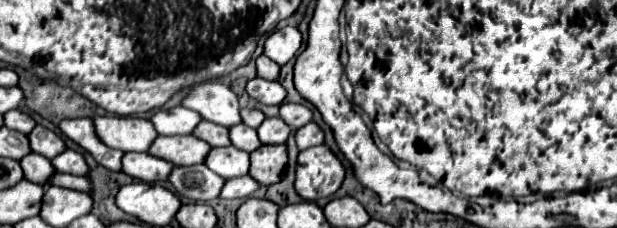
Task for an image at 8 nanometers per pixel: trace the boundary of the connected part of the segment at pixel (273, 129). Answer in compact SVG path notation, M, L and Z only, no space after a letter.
M270 117L264 119L264 123L256 129L256 133L264 145L278 145L278 143L286 143L290 135L290 127L280 117Z

